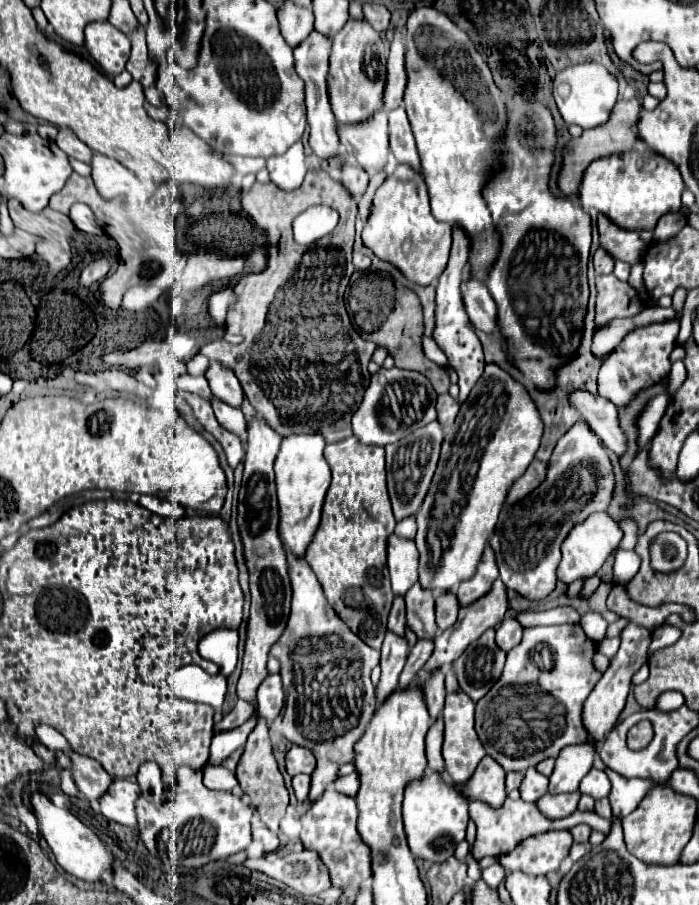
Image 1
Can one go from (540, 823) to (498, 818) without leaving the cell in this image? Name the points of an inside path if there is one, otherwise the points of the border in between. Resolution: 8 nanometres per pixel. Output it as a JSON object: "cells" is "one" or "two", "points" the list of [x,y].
{"cells":"one","points":[[505,821]]}

